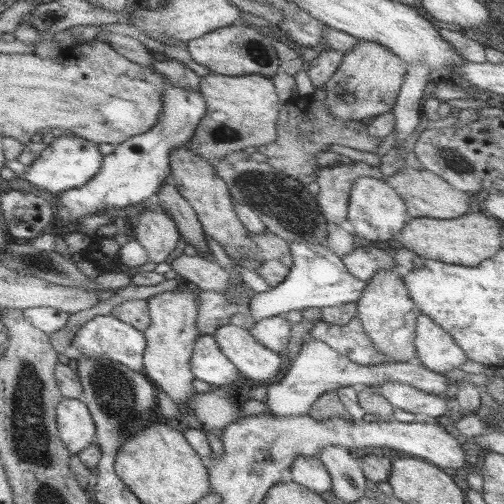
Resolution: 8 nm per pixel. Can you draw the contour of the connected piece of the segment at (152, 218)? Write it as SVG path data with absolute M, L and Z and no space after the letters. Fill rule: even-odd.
M152 205L144 211L137 219L133 219L135 225L136 240L144 246L149 255L150 262L159 265L165 262L167 256L176 248L181 234L178 232L176 223L160 206Z

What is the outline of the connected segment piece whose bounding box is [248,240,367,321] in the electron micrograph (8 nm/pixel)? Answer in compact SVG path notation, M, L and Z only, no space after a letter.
M308 240L289 242L293 265L289 268L288 277L266 293L256 293L250 299L250 314L256 321L271 316L286 316L290 310L305 308L326 308L355 303L366 289L366 282L354 279L344 266L343 260L330 252L326 244L314 244Z

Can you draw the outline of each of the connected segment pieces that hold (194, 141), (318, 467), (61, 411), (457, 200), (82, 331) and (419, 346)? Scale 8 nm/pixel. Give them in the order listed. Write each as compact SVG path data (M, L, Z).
M211 72L200 77L198 91L204 99L206 114L196 125L196 132L188 143L198 157L214 162L248 147L270 145L277 138L281 104L271 78L262 75L224 76Z
M299 456L290 468L292 480L319 495L331 490L331 476L317 456Z
M63 397L55 408L55 420L60 440L71 452L77 454L83 448L96 442L96 427L89 408L81 398Z
M404 167L396 172L394 176L386 177L384 180L404 200L409 219L432 218L450 220L464 216L464 214L478 207L472 194L454 189L440 176L436 176L434 172L428 172L428 170L414 170L414 168Z
M114 315L95 316L86 321L75 334L70 354L86 355L87 357L106 357L124 368L139 371L143 368L143 354L146 348L143 331L118 320Z
M419 312L415 328L414 346L416 347L416 354L422 361L421 365L430 370L430 372L438 374L449 372L450 374L467 361L466 353L456 344L453 336L442 330L438 324L430 320L429 316Z

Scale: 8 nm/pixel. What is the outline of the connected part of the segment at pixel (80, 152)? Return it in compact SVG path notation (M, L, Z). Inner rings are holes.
M66 133L66 136L55 138L54 142L41 152L38 159L25 168L25 174L21 178L40 191L48 191L52 194L62 193L90 183L90 178L100 171L102 158L98 145L75 134Z

